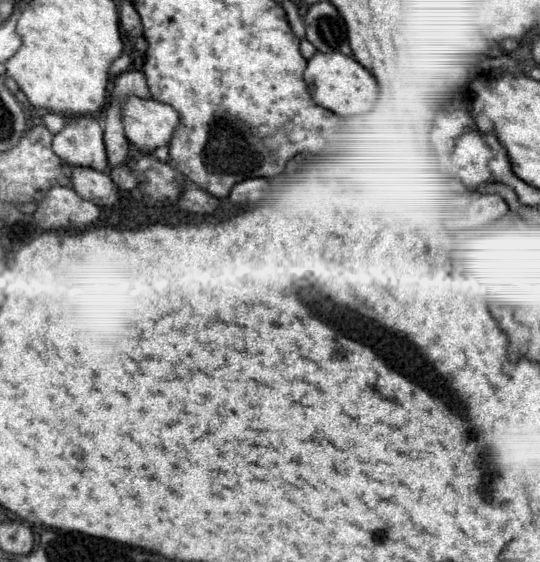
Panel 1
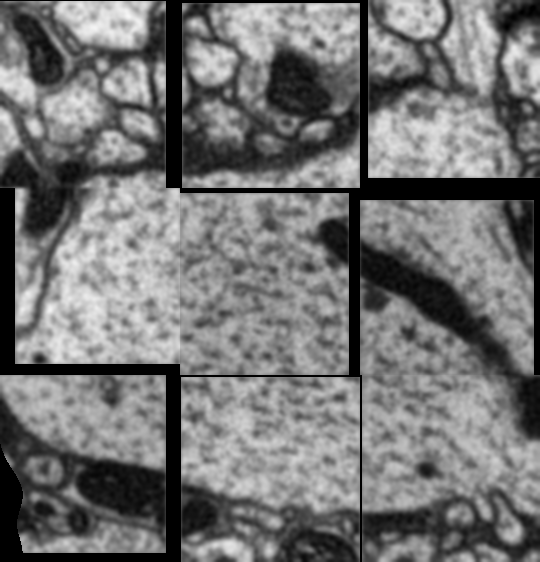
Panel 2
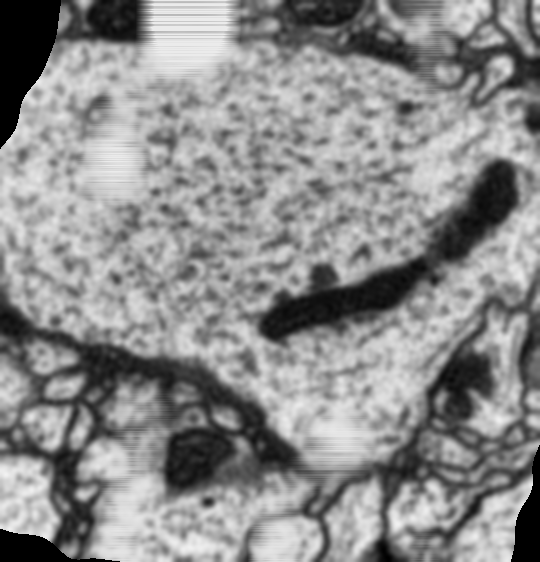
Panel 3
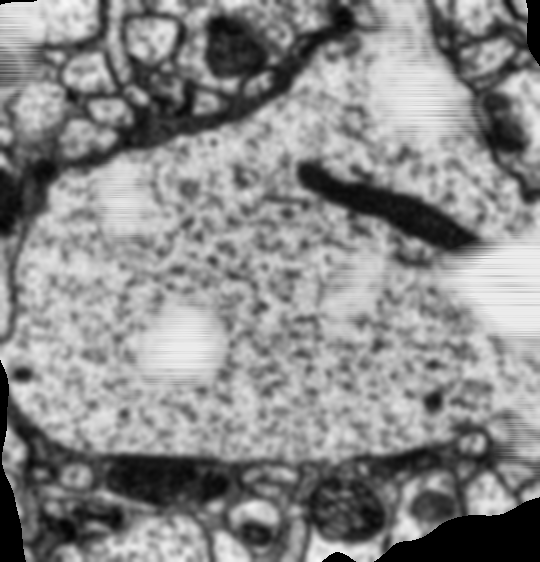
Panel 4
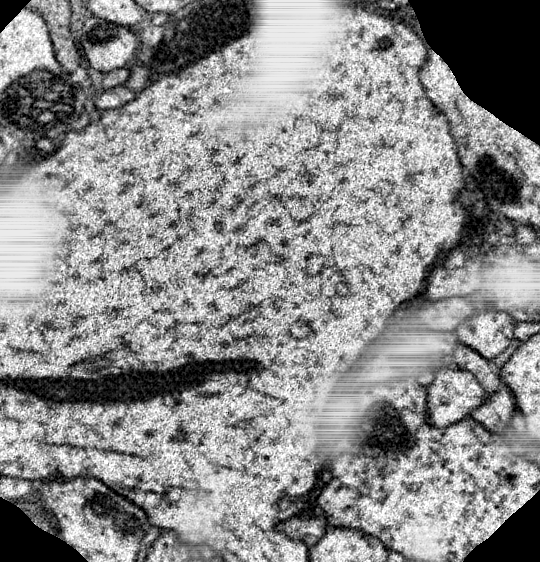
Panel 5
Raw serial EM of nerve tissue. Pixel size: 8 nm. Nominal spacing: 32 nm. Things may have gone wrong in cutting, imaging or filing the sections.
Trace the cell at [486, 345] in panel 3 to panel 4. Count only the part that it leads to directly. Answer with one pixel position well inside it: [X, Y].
[519, 116]

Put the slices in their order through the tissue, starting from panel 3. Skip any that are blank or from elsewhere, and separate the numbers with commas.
3, 2, 1, 4, 5

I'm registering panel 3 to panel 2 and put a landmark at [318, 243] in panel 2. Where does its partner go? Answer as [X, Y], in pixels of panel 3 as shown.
[263, 313]

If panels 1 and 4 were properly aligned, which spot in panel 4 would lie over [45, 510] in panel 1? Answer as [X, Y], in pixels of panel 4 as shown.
[100, 441]

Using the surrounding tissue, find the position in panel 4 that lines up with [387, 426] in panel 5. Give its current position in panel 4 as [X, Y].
[225, 50]

